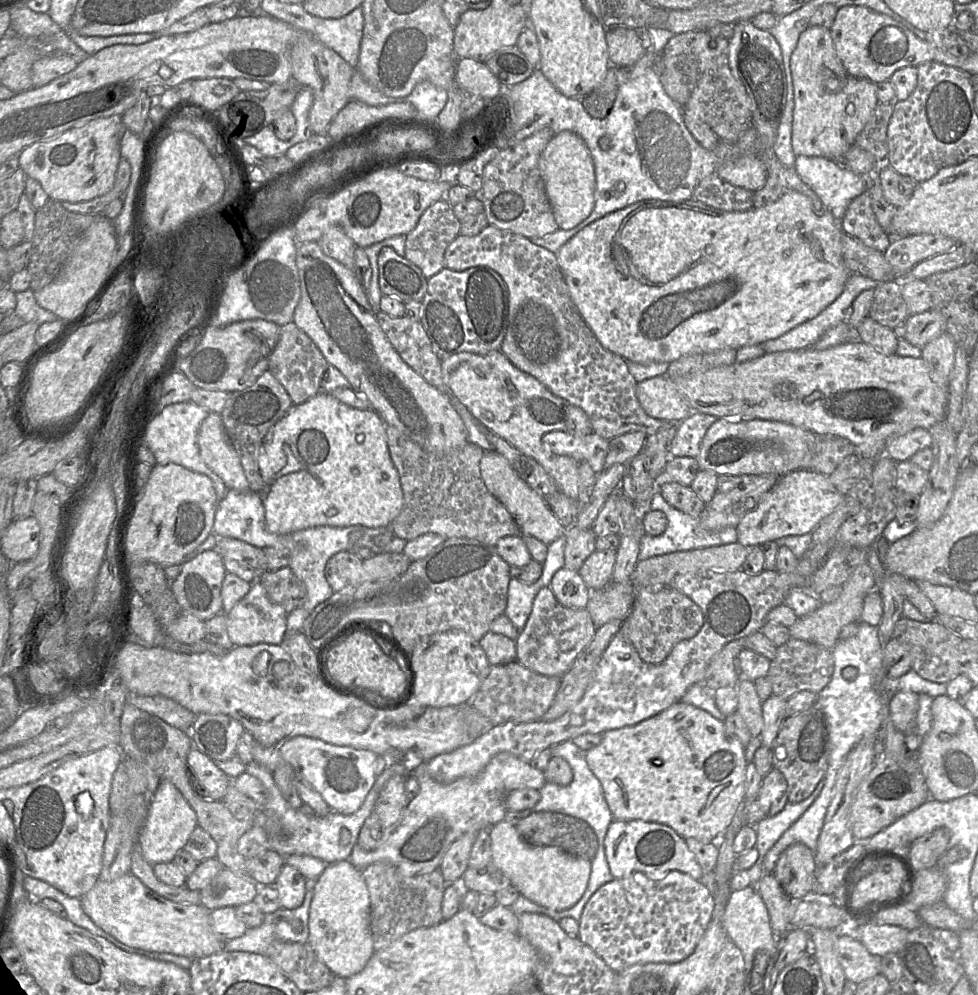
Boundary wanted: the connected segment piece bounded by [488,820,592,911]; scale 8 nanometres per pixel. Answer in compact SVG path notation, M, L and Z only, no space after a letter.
M503 820L488 829L491 838L491 862L497 866L523 896L529 900L562 911L574 906L583 896L590 879L592 861L574 856L555 846L526 842L516 827Z

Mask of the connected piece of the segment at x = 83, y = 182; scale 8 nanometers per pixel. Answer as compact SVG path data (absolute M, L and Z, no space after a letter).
M112 115L89 121L82 127L71 128L47 140L36 142L18 154L19 167L27 177L40 182L49 199L59 202L84 202L109 192L114 184L118 163L121 158L120 139L127 129L121 115Z

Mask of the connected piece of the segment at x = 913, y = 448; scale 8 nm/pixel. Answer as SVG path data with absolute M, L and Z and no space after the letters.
M915 428L889 439L885 455L896 462L910 459L917 451L931 447L932 436L925 428Z

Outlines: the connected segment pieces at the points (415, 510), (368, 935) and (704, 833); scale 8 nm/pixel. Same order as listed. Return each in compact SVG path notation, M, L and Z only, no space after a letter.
M386 426L386 437L403 492L402 510L391 523L396 537L411 541L426 533L436 533L444 536L445 539L469 538L487 545L495 545L502 537L520 534L519 527L510 512L488 491L482 480L480 460L484 450L481 447L468 442L446 454L436 454L425 450L394 426Z
M349 860L329 864L316 881L308 943L330 971L343 979L362 971L374 953L369 890L361 871Z
M680 701L635 725L606 731L602 734L601 743L586 752L586 761L590 770L601 783L604 798L614 819L622 821L643 820L664 824L671 827L684 839L694 838L703 843L719 841L745 797L745 772L748 764L746 748L737 738L728 734L724 721L714 718L704 710Z

